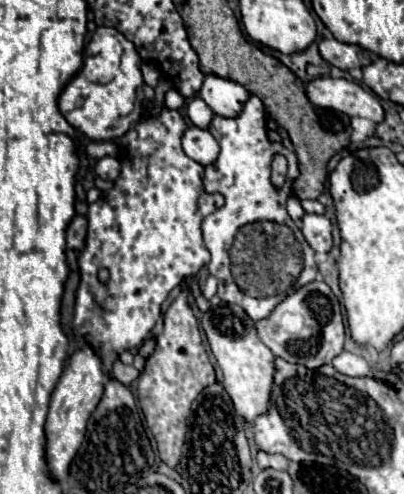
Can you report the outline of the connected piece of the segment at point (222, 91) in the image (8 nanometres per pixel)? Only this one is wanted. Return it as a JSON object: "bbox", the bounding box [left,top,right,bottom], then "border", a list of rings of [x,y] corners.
{"bbox":[200,76,250,118],"border":[[[206,76],[200,88],[200,98],[214,110],[214,114],[224,118],[240,116],[250,92],[238,82],[224,80],[220,76]]]}

